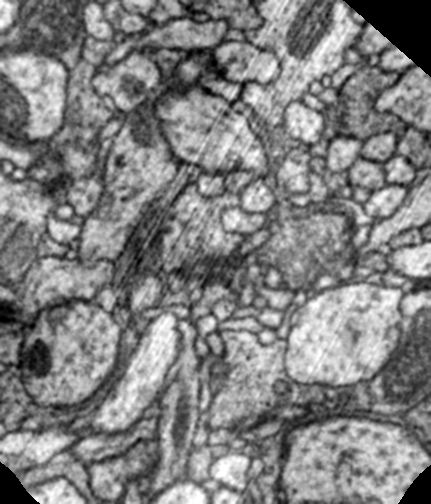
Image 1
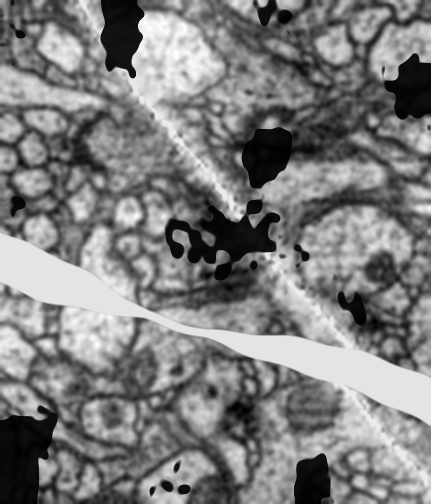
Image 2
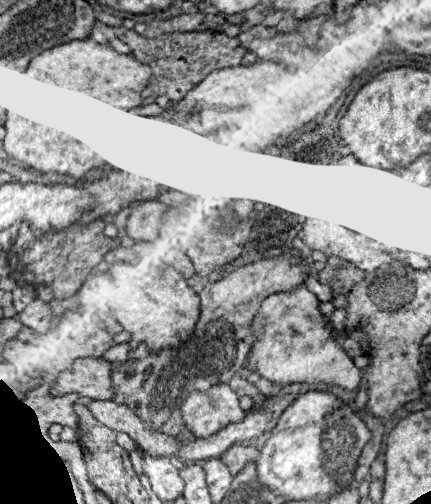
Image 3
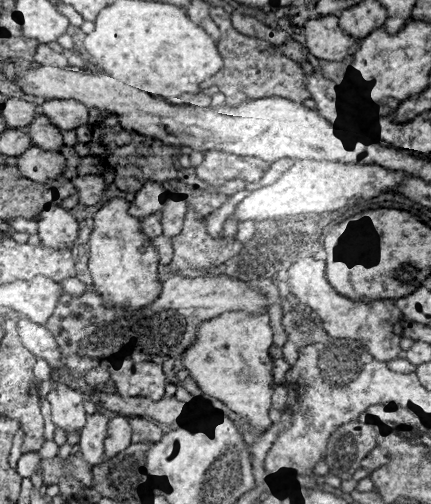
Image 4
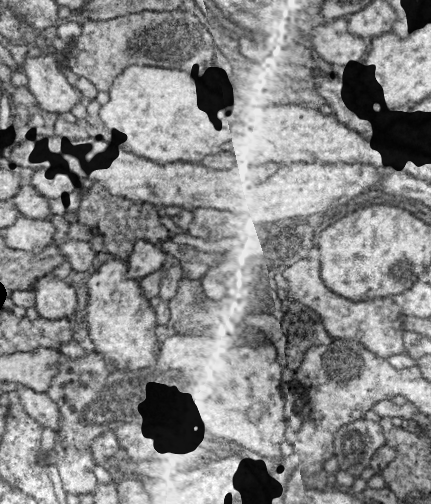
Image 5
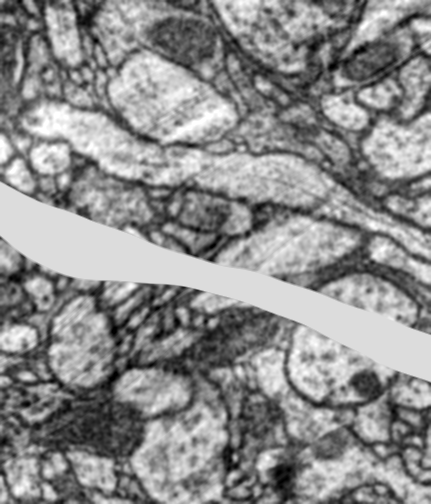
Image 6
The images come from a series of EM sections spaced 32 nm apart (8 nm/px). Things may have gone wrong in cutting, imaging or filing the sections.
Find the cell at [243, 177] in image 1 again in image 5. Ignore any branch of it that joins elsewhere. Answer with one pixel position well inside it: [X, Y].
[151, 286]

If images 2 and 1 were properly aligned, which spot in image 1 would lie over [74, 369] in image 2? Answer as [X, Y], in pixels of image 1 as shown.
[193, 92]

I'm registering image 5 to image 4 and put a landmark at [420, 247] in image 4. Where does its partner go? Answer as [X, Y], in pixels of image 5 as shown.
[413, 241]

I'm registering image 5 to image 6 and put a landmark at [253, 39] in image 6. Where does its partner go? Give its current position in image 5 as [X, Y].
[235, 0]

